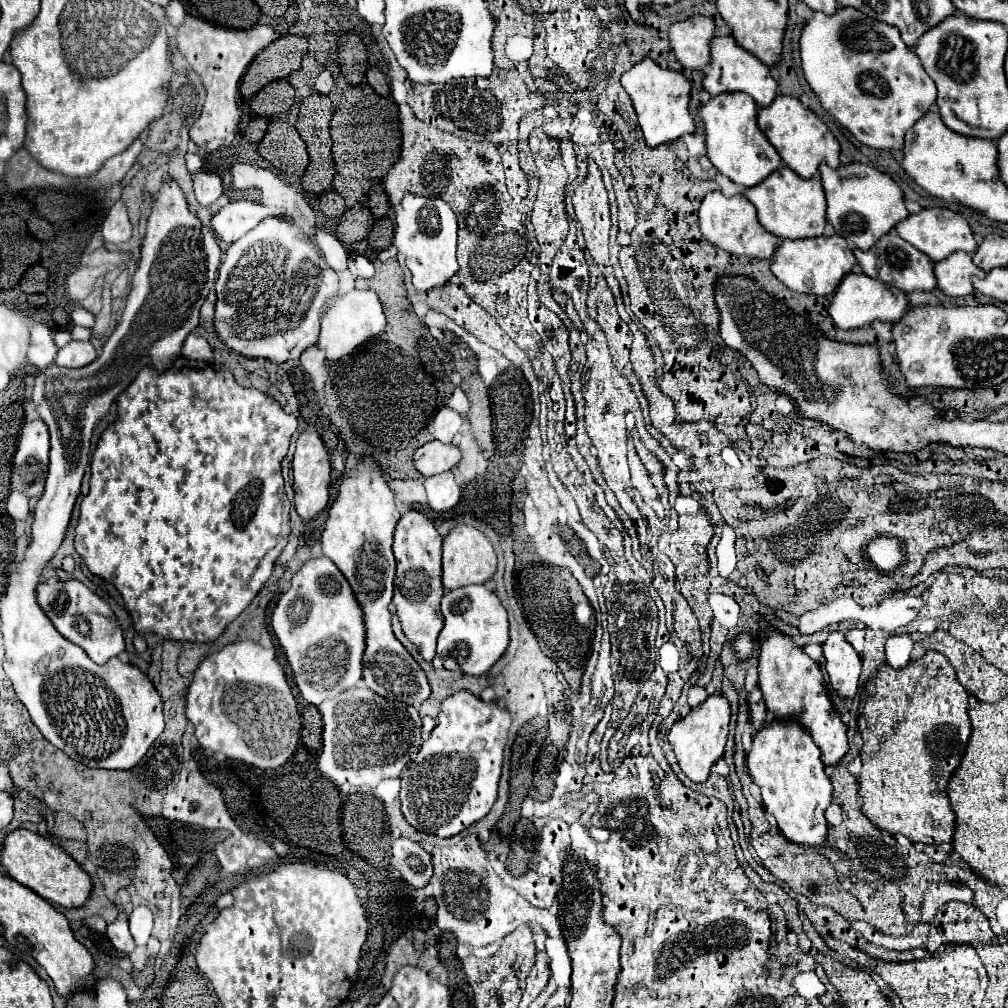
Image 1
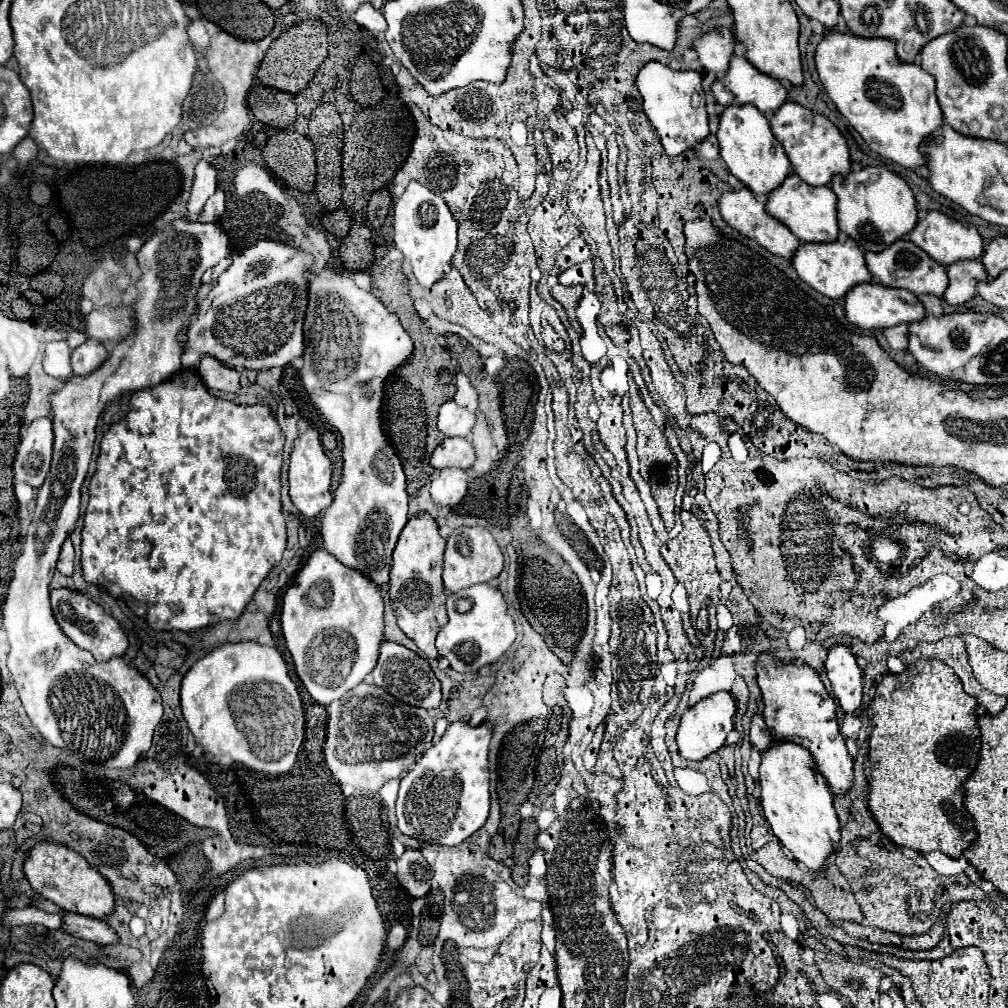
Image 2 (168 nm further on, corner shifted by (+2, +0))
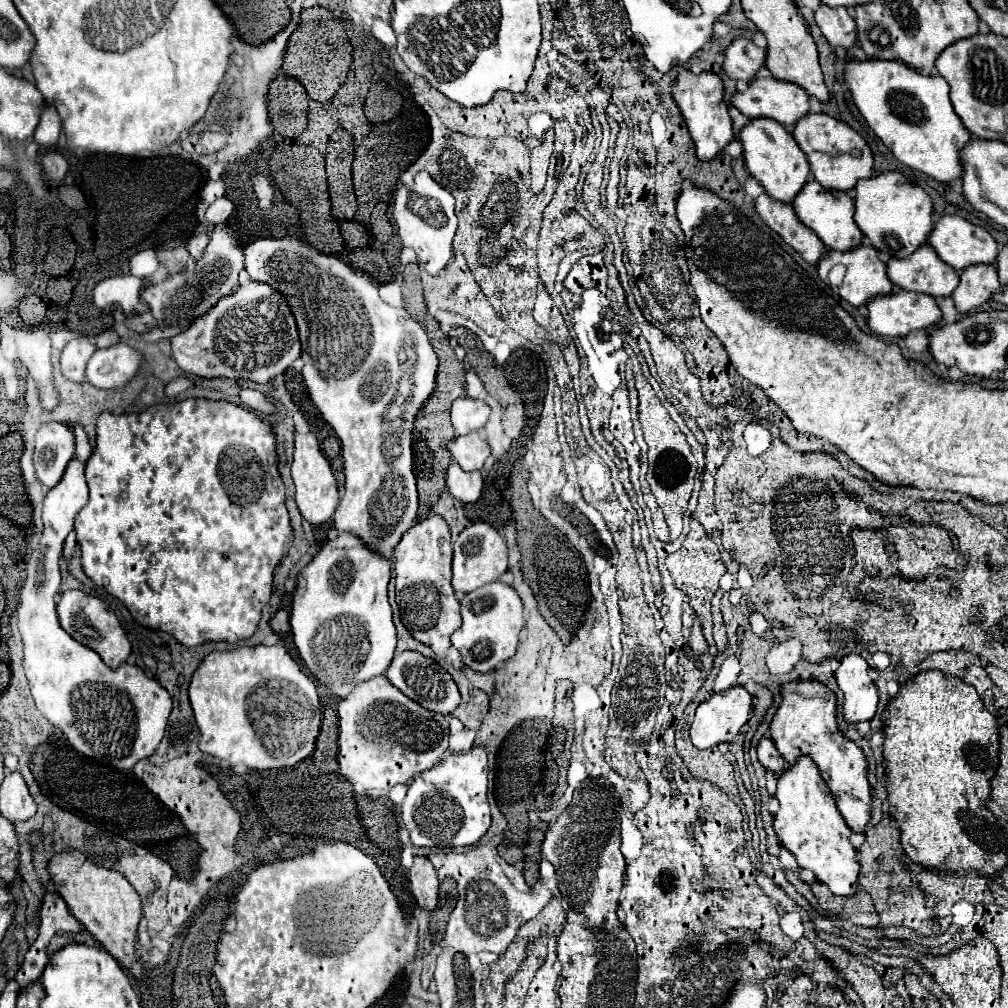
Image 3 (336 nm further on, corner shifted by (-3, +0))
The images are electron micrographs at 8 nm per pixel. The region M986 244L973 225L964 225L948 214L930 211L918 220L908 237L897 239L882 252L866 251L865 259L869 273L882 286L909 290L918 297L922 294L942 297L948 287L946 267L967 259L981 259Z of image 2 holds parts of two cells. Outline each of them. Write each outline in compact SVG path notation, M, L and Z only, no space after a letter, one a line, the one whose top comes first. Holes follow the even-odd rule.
M930 211L925 218L918 220L913 231L909 232L908 237L913 244L919 246L935 262L945 267L961 260L981 259L986 247L985 241L979 235L977 228L974 228L973 225L964 225L961 221L939 211Z
M909 237L897 239L882 252L865 252L869 273L882 286L909 290L918 297L922 294L942 297L948 287L949 278L945 266L935 262L931 256L909 240Z

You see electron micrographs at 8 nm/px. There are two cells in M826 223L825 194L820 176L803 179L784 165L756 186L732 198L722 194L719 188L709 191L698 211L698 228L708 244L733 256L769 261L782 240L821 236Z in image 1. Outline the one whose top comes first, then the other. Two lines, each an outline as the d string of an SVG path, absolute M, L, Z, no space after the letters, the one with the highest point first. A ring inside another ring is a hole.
M781 165L756 186L746 189L743 196L756 208L757 219L767 232L778 238L800 239L821 236L827 223L825 194L820 176L803 179L788 166Z
M719 188L705 194L698 211L698 228L704 241L733 256L770 261L777 245L782 241L782 238L770 234L761 226L755 206L752 206L743 193L729 198L722 194Z

